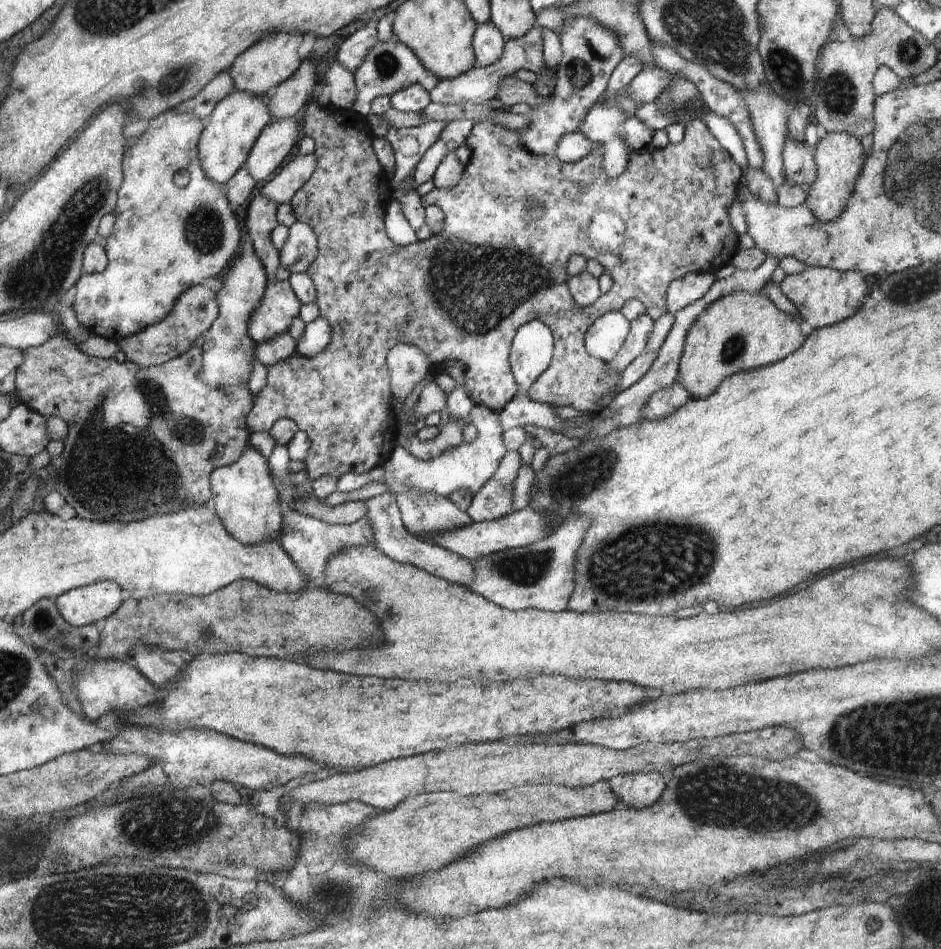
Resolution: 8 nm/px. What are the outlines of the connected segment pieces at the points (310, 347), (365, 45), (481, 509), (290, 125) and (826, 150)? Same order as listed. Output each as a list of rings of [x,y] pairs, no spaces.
[[[319,317],[314,322],[305,324],[300,340],[295,342],[296,351],[300,355],[312,358],[312,356],[318,356],[320,352],[324,352],[330,342],[332,342],[332,326],[328,324],[326,318]]]
[[[372,20],[369,25],[356,30],[338,48],[338,62],[352,74],[360,68],[360,64],[364,62],[368,52],[379,42],[377,23]]]
[[[517,451],[506,452],[492,478],[473,496],[467,510],[472,521],[500,520],[514,512],[514,483],[523,465]]]
[[[292,116],[292,118],[282,118],[282,120],[273,120],[268,126],[262,130],[260,137],[256,140],[252,148],[248,160],[245,164],[247,172],[254,178],[255,183],[266,180],[276,168],[280,168],[286,156],[292,153],[295,146],[299,146],[302,138],[300,133],[301,129],[301,116]]]
[[[844,132],[828,133],[816,144],[813,152],[816,179],[806,188],[805,206],[818,221],[828,223],[841,214],[852,195],[856,178],[860,175],[866,158],[861,140]]]

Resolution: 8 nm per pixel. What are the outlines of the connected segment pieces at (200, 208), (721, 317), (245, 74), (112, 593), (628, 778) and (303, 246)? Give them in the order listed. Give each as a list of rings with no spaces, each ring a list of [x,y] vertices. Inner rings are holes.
[[[167,111],[151,119],[146,131],[138,136],[138,140],[136,140],[132,146],[128,146],[128,148],[125,149],[121,163],[123,182],[118,190],[116,208],[114,208],[114,212],[112,212],[112,215],[116,218],[116,223],[114,224],[112,234],[106,238],[107,242],[104,248],[107,256],[106,269],[96,274],[82,273],[81,278],[77,281],[72,292],[72,306],[76,312],[78,322],[80,322],[91,335],[108,338],[117,343],[120,338],[128,338],[128,336],[138,334],[138,332],[142,332],[144,328],[148,328],[148,326],[152,326],[152,324],[156,324],[156,322],[162,322],[162,320],[170,314],[170,310],[174,308],[174,304],[176,304],[176,300],[178,300],[182,292],[186,292],[188,288],[200,285],[201,280],[218,276],[218,274],[222,272],[222,269],[224,267],[228,268],[228,265],[240,254],[241,230],[238,226],[234,208],[230,205],[228,198],[226,198],[223,187],[216,184],[216,182],[212,182],[212,180],[208,178],[208,174],[202,170],[202,166],[200,166],[198,142],[204,128],[205,123],[198,120],[198,118],[194,118],[192,114]],[[184,172],[190,174],[190,180],[186,182],[186,186],[178,186],[176,180],[174,180],[174,176],[176,176],[176,174],[184,174]]]
[[[735,291],[711,303],[690,326],[679,363],[678,382],[687,389],[690,398],[705,399],[727,377],[779,362],[793,354],[804,342],[800,320],[778,310],[765,291]]]
[[[272,34],[264,38],[264,42],[254,44],[248,48],[244,54],[236,58],[236,62],[228,70],[230,77],[236,86],[236,90],[244,90],[252,96],[264,96],[272,86],[278,86],[280,82],[285,82],[294,75],[301,64],[298,52],[303,38],[300,34]]]
[[[104,581],[69,590],[54,600],[68,624],[83,627],[112,616],[128,598],[129,593],[116,582]]]
[[[660,772],[618,775],[608,781],[610,790],[618,796],[619,807],[650,808],[660,800],[666,788],[666,779]]]
[[[296,222],[288,228],[288,238],[278,251],[279,268],[294,273],[307,273],[316,259],[318,240],[316,234],[303,223]]]

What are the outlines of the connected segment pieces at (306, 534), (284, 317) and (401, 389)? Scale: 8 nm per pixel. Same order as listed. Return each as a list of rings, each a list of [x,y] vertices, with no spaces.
[[[285,508],[282,513],[282,530],[280,530],[280,546],[282,550],[292,558],[292,562],[306,574],[308,582],[318,584],[324,578],[324,568],[326,568],[326,560],[336,554],[342,548],[348,546],[368,546],[374,545],[374,530],[372,524],[366,516],[360,518],[356,522],[349,525],[331,525],[304,516],[300,512],[294,512]]]
[[[270,282],[258,308],[248,318],[250,338],[257,345],[272,340],[278,334],[288,332],[292,320],[300,316],[300,308],[302,304],[292,292],[290,282]]]
[[[398,344],[398,346],[394,346],[394,348],[388,352],[392,399],[402,402],[402,406],[404,406],[406,396],[408,396],[416,385],[425,378],[426,374],[432,370],[430,362],[430,358],[428,358],[420,348],[416,348],[416,346],[410,346],[410,344]]]

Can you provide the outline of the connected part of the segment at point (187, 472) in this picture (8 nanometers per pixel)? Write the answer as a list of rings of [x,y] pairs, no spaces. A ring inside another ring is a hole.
[[[59,333],[51,337],[48,342],[36,347],[26,348],[24,350],[24,362],[18,368],[15,375],[15,394],[19,399],[19,403],[36,410],[44,416],[59,416],[68,425],[68,436],[64,442],[64,451],[60,457],[62,466],[62,474],[58,478],[58,492],[64,496],[66,504],[69,504],[74,510],[78,518],[83,518],[89,521],[104,521],[104,522],[138,522],[144,520],[148,516],[154,514],[164,514],[164,512],[172,512],[172,510],[184,510],[184,508],[194,506],[208,506],[212,508],[212,496],[210,476],[212,472],[219,467],[226,467],[236,463],[243,451],[250,445],[250,435],[252,432],[246,427],[246,416],[250,414],[253,404],[253,395],[248,390],[247,384],[236,384],[236,386],[222,386],[222,388],[212,388],[208,384],[204,384],[198,376],[200,366],[202,366],[202,350],[191,347],[185,354],[178,356],[176,359],[171,359],[169,362],[142,367],[131,361],[126,361],[119,364],[115,359],[102,359],[94,356],[89,356],[80,351],[78,344],[73,342],[65,333]],[[100,390],[142,390],[142,394],[148,398],[150,406],[152,406],[152,420],[148,422],[148,426],[141,430],[138,426],[123,425],[110,428],[104,418],[102,418],[102,410],[94,410],[94,406],[100,406]]]

